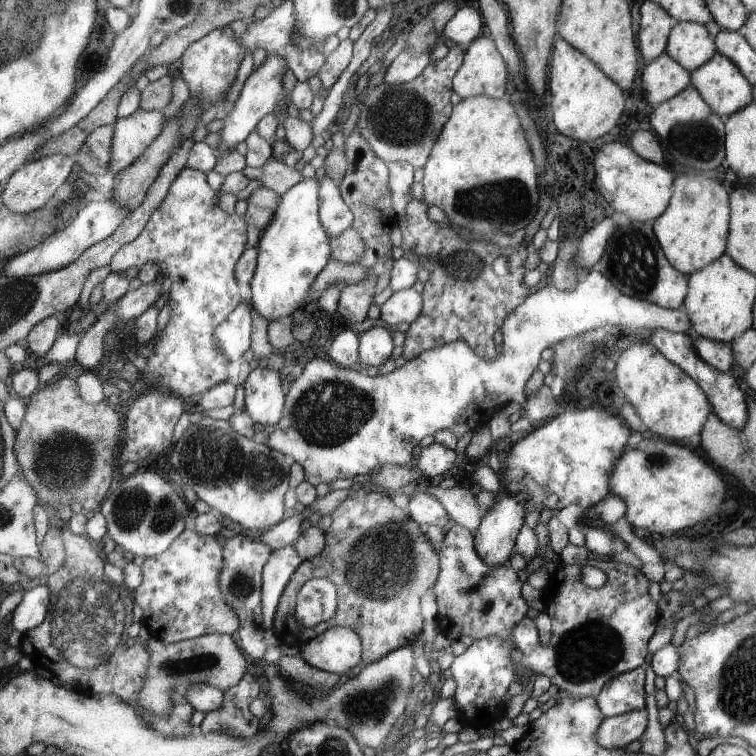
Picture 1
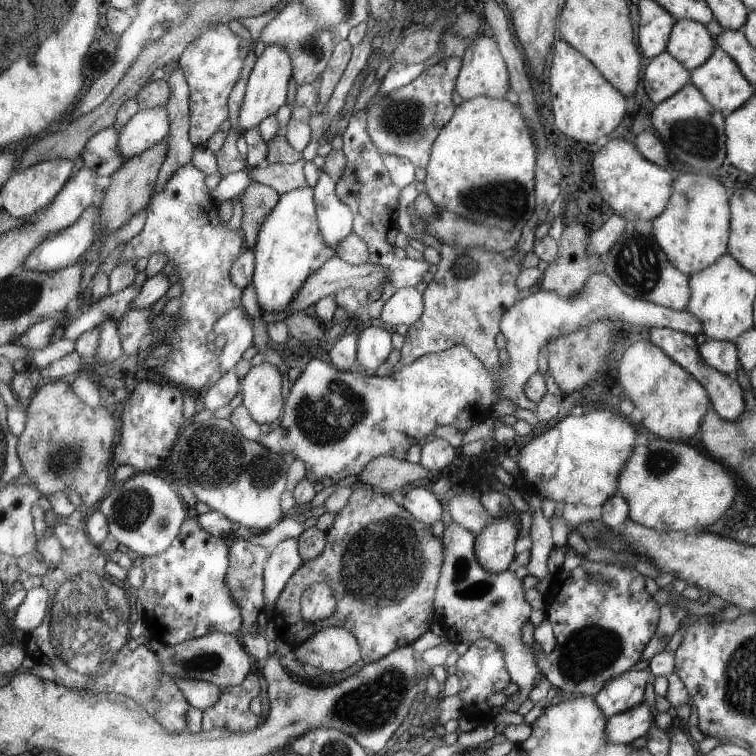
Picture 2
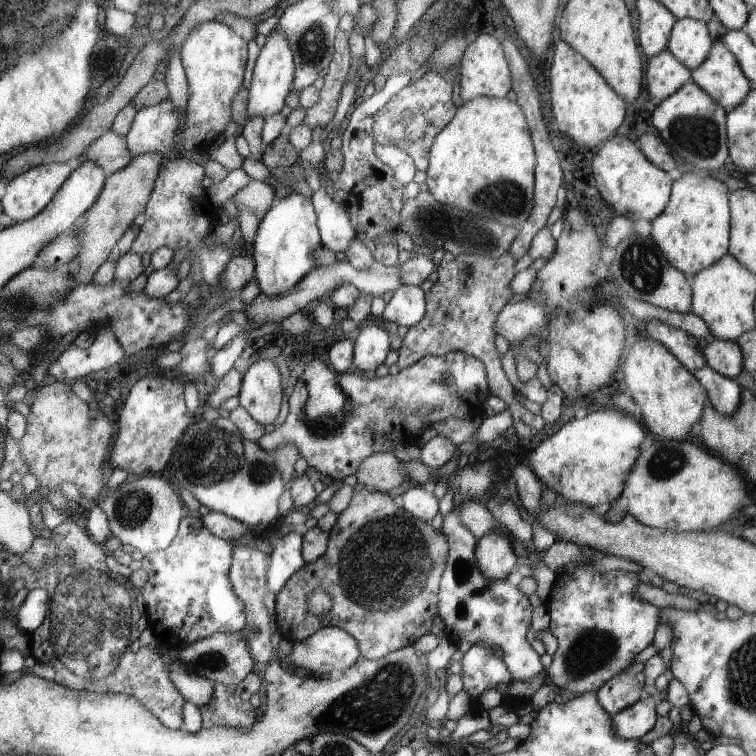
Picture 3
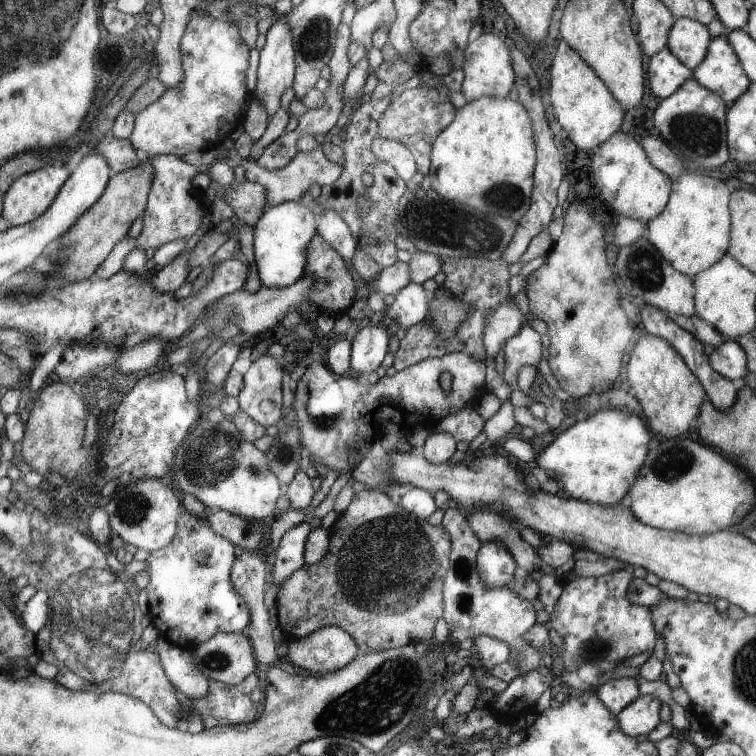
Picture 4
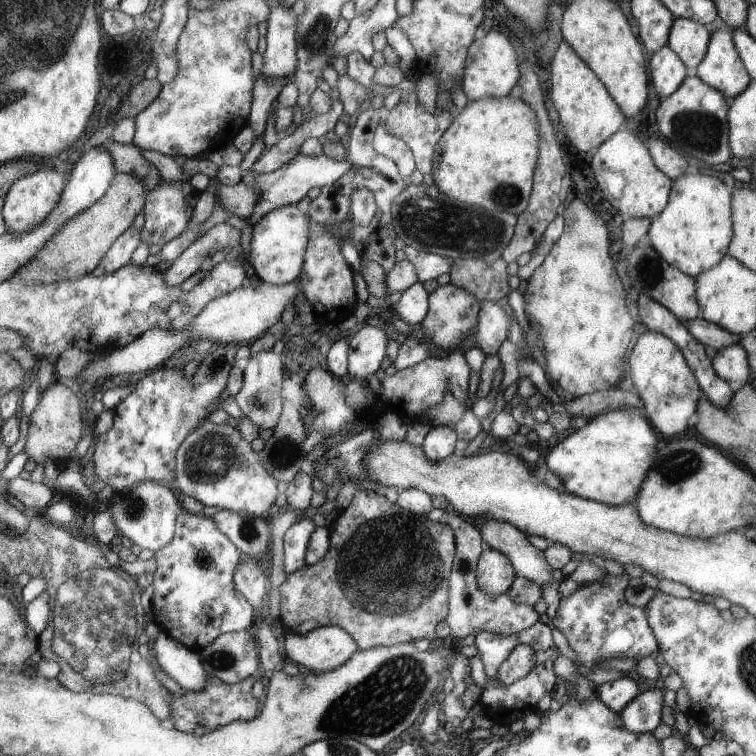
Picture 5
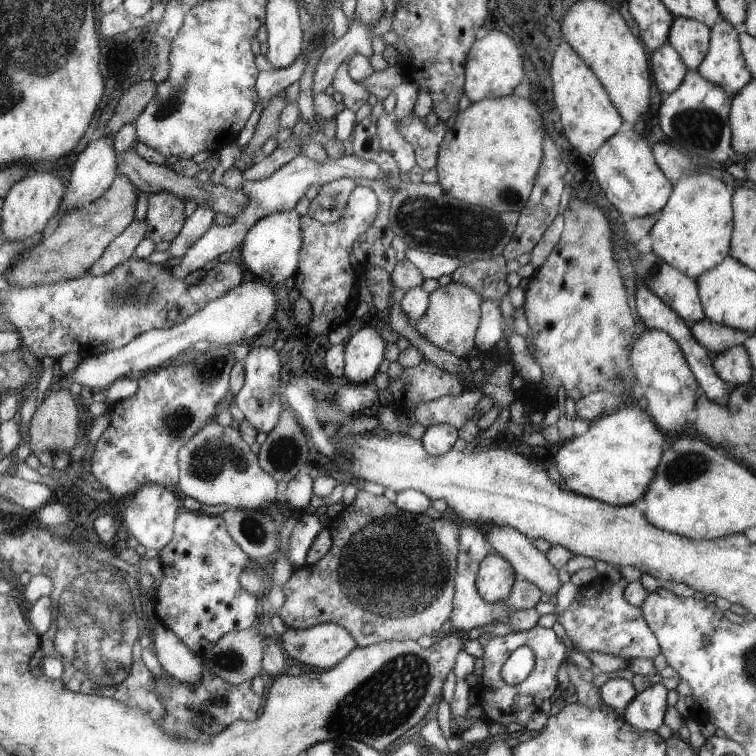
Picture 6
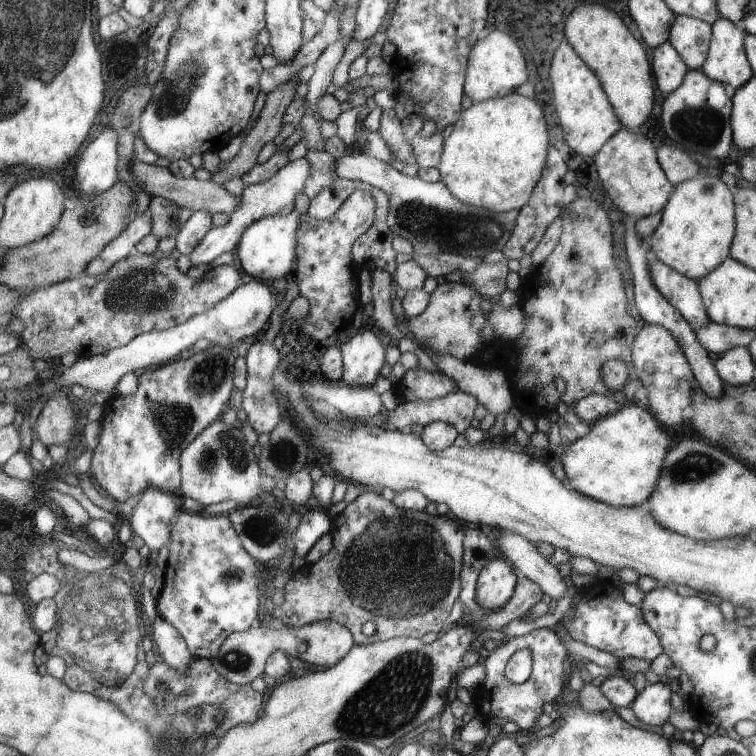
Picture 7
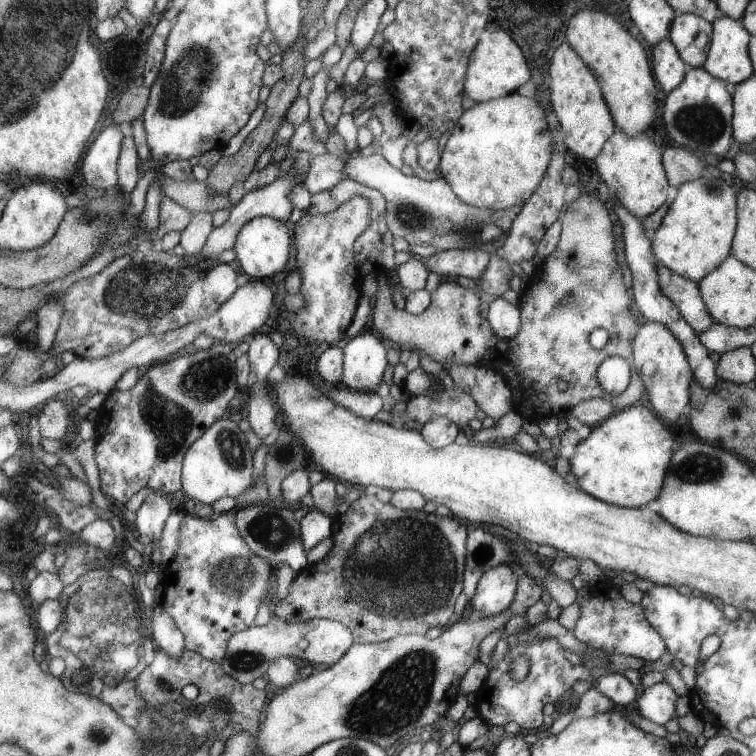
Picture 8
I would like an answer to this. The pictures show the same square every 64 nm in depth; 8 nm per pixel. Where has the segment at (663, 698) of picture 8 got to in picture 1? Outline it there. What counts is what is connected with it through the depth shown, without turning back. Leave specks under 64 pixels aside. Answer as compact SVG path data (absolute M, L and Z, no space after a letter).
M645 707L612 717L604 717L596 730L596 744L603 748L621 749L629 742L639 739L648 726Z

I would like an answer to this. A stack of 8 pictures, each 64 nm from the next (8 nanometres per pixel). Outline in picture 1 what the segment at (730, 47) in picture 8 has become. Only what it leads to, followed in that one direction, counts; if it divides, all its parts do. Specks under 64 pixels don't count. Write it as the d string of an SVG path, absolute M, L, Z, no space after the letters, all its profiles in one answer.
M719 51L691 72L690 85L719 116L729 116L751 103L749 81Z

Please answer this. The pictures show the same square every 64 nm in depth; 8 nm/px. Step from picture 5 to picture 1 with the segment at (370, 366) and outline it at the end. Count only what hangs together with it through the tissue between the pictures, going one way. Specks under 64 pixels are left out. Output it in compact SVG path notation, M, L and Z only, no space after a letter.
M373 323L372 327L358 335L358 362L363 366L379 366L390 358L391 333L379 323Z

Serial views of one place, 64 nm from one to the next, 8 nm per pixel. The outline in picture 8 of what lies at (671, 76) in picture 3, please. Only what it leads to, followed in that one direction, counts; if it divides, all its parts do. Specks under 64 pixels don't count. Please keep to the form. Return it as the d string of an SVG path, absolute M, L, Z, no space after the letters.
M668 38L661 39L652 46L651 60L657 84L665 94L672 91L684 79L687 66Z

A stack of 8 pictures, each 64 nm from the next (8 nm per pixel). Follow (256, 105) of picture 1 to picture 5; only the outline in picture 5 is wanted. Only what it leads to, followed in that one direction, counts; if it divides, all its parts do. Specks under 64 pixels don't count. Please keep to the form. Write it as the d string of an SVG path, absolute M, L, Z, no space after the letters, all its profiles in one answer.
M279 2L270 6L267 16L267 46L261 57L260 74L265 78L287 78L292 76L296 68L295 52L295 14L291 8L281 6Z

